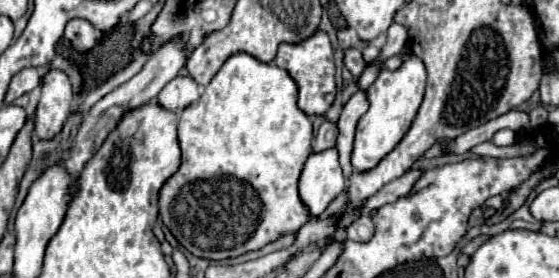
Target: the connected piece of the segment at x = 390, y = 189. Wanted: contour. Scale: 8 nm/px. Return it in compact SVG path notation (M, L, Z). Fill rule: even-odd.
M408 171L408 173L404 173L402 177L394 179L392 183L384 185L376 195L368 197L368 199L362 203L362 207L358 207L358 213L360 213L360 215L370 215L374 209L378 209L378 207L382 207L382 205L386 205L386 203L392 203L392 201L396 201L398 197L410 193L410 189L412 189L414 181L420 177L420 173L422 173L422 171Z

